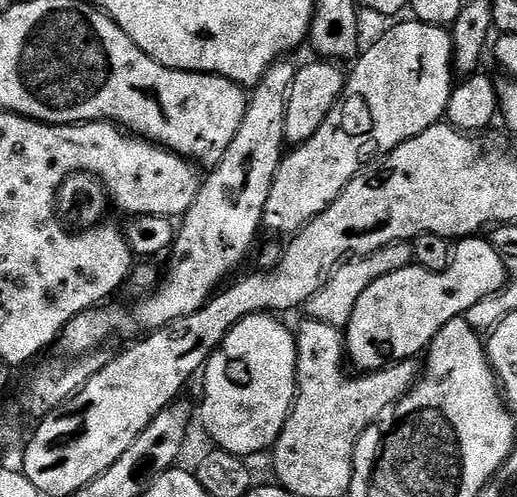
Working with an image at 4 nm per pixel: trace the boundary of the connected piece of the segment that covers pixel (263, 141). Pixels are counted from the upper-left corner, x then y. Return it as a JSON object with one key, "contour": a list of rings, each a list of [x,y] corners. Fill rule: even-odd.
{"contour":[[[281,59],[274,62],[273,65],[269,67],[269,69],[266,71],[266,75],[262,75],[262,79],[258,84],[251,86],[250,92],[247,94],[248,110],[242,119],[242,127],[238,127],[238,135],[234,135],[234,140],[230,142],[230,147],[226,147],[226,155],[222,155],[222,159],[218,164],[216,164],[216,168],[207,174],[208,177],[205,176],[203,180],[201,180],[200,190],[194,199],[194,203],[190,203],[190,207],[187,211],[184,212],[184,216],[179,222],[178,228],[175,230],[172,248],[166,257],[166,260],[168,260],[168,270],[166,270],[165,273],[163,270],[162,276],[159,278],[155,290],[149,292],[147,295],[141,296],[144,298],[142,298],[141,301],[137,303],[137,305],[130,306],[129,309],[123,309],[123,307],[120,305],[112,305],[113,303],[108,303],[103,307],[97,307],[94,309],[87,309],[86,311],[82,311],[79,315],[77,315],[77,317],[70,319],[70,323],[68,326],[66,326],[66,328],[64,328],[64,332],[58,341],[59,348],[62,347],[66,352],[72,353],[68,355],[83,355],[85,353],[93,352],[93,350],[95,350],[97,347],[103,346],[100,344],[102,344],[103,341],[110,340],[111,337],[115,335],[115,333],[117,333],[117,335],[120,337],[132,337],[128,339],[136,339],[141,335],[147,335],[154,332],[155,329],[161,329],[170,323],[174,323],[174,319],[182,319],[186,315],[194,315],[194,311],[198,311],[200,308],[202,308],[202,306],[208,302],[208,300],[217,292],[217,290],[219,290],[221,286],[223,286],[225,282],[229,280],[228,273],[233,272],[232,274],[235,274],[237,272],[235,269],[238,268],[239,265],[247,259],[248,252],[250,252],[250,257],[254,246],[257,244],[256,236],[258,236],[259,233],[262,233],[262,226],[264,224],[264,212],[266,211],[266,199],[270,199],[270,187],[274,183],[274,175],[278,171],[281,160],[286,153],[286,142],[284,139],[284,132],[286,131],[286,103],[288,102],[288,96],[290,95],[290,87],[296,78],[297,68],[297,62],[292,62],[292,59]]]}

